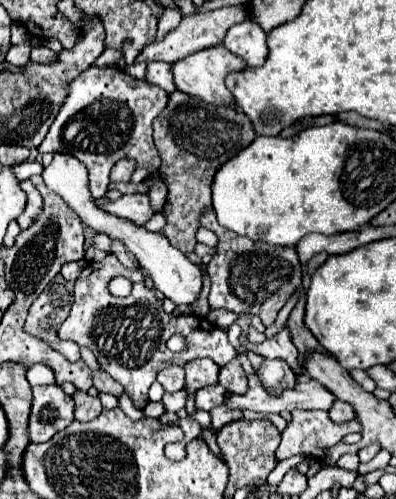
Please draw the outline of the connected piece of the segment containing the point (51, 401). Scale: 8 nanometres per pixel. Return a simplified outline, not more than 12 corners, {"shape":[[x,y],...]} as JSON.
{"shape":[[34,386],[32,442],[48,442],[74,420],[60,386]]}

